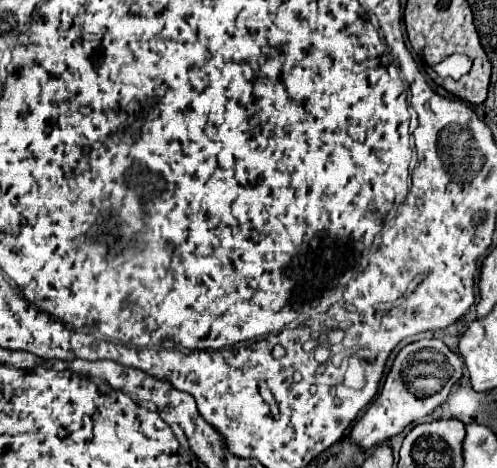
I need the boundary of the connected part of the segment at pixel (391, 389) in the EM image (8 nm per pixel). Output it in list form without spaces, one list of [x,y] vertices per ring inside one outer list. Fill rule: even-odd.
[[[422,339],[422,341],[408,343],[396,355],[396,359],[392,363],[392,369],[386,375],[386,381],[382,385],[380,395],[368,407],[364,417],[360,417],[356,421],[356,425],[350,429],[350,435],[348,435],[350,441],[358,449],[368,451],[368,449],[374,449],[374,447],[382,445],[390,437],[402,433],[410,423],[430,415],[438,405],[442,405],[446,401],[446,397],[450,393],[450,387],[460,379],[460,373],[462,373],[460,357],[450,353],[442,345],[442,341],[438,341],[438,339]],[[430,375],[442,379],[444,385],[436,393],[422,393],[422,377],[430,377]],[[416,387],[418,387],[418,391],[416,391]]]

